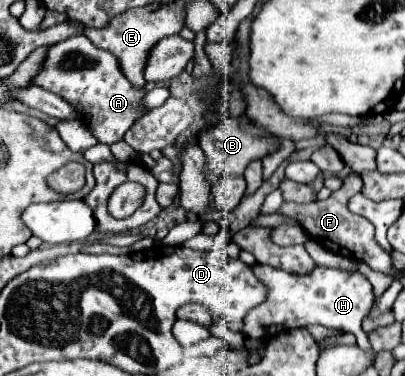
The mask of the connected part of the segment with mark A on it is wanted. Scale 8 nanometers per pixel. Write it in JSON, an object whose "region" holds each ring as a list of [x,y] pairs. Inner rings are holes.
{"region":[[[84,33],[72,35],[60,43],[48,47],[44,67],[34,75],[32,85],[38,85],[50,93],[60,95],[74,107],[80,107],[84,121],[90,125],[100,143],[112,145],[124,137],[124,133],[138,121],[148,109],[142,107],[144,89],[136,89],[122,73],[116,55],[102,51],[84,37]]]}

